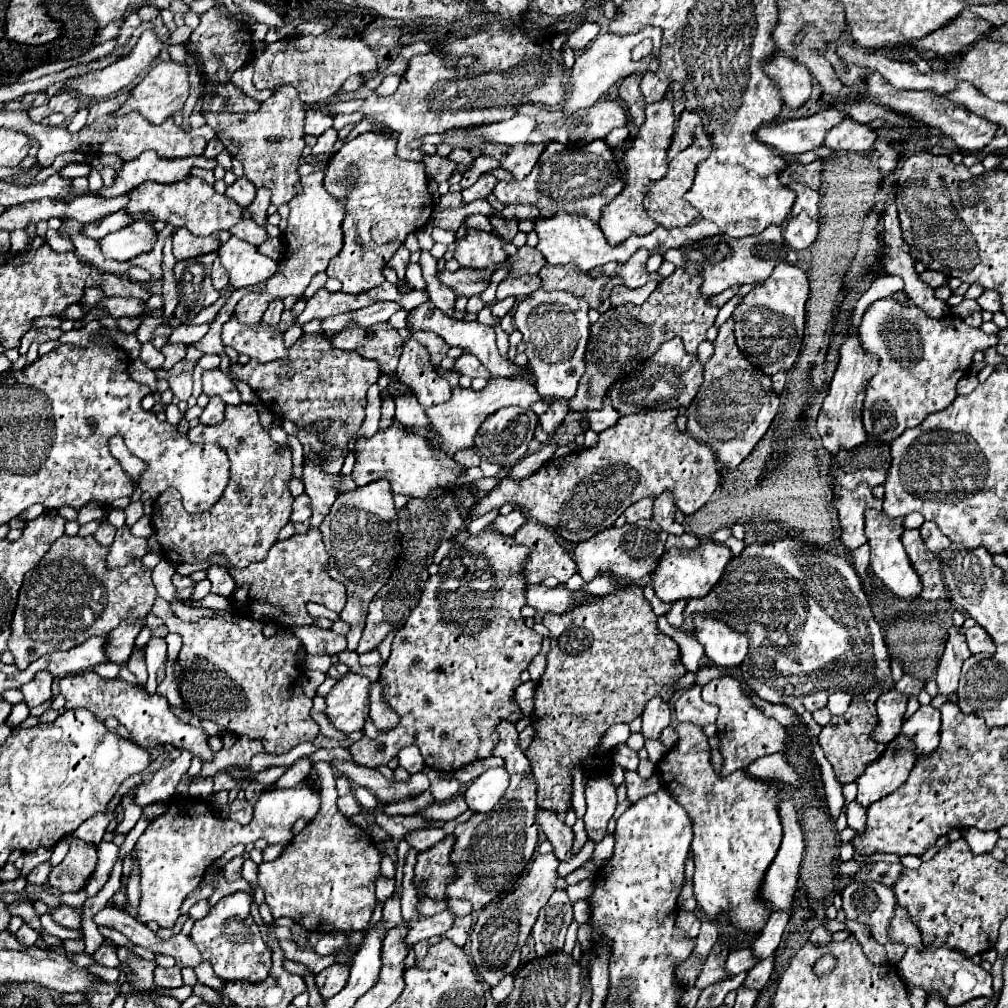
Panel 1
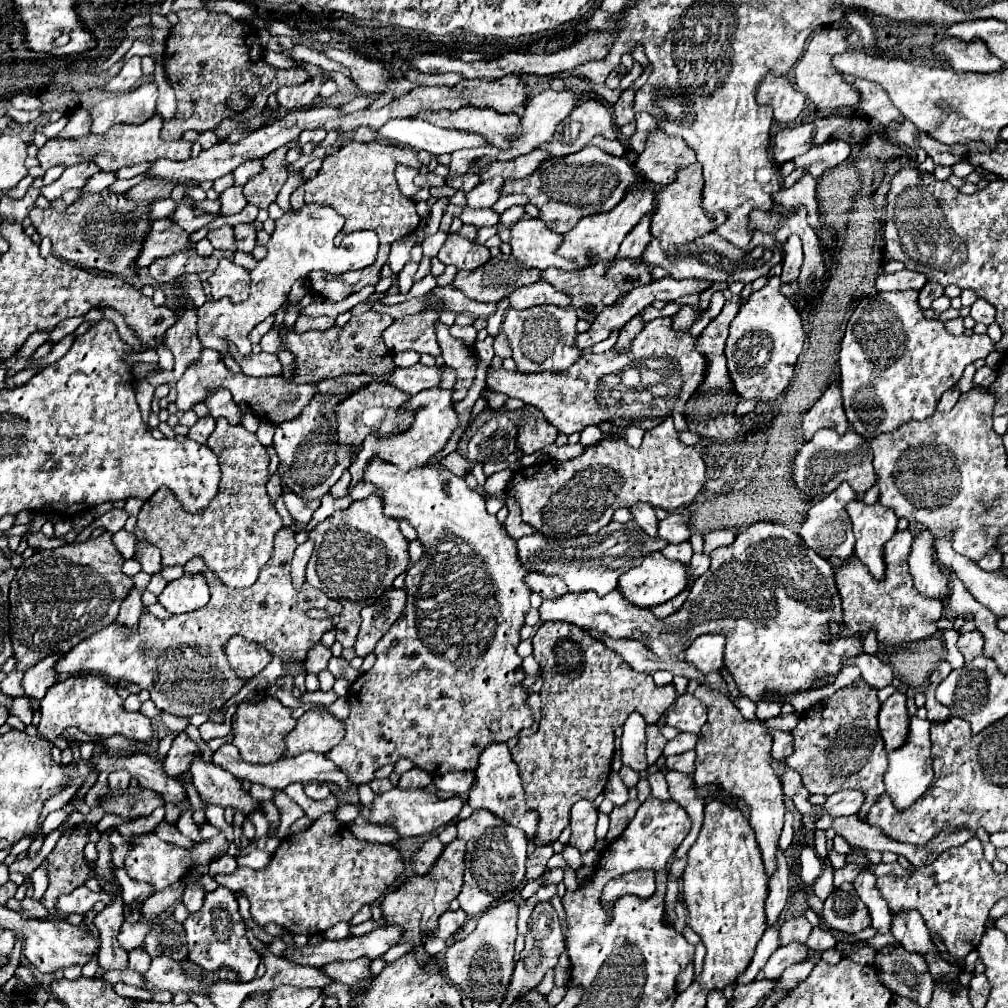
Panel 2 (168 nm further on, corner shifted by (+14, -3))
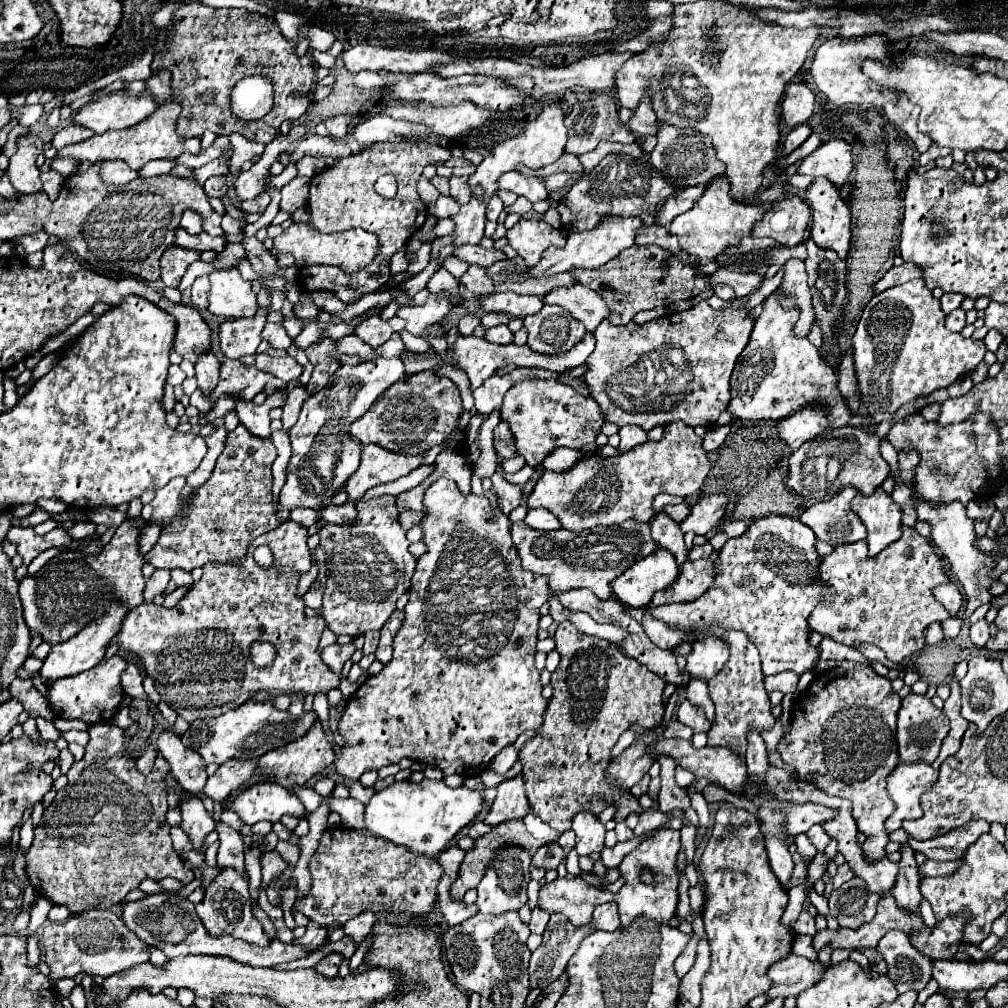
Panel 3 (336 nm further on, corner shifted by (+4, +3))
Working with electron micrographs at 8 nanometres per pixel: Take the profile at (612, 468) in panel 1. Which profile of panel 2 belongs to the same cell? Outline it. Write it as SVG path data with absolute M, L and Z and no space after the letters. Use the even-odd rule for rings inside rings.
M666 418L658 426L646 430L640 448L628 446L618 436L608 436L588 446L580 456L572 460L566 460L566 462L548 460L542 464L520 468L514 472L510 484L504 490L504 496L514 498L518 502L522 510L522 520L530 524L536 532L540 532L546 538L568 540L582 534L598 532L610 522L614 510L630 508L636 502L648 502L654 508L662 508L668 512L688 506L696 498L696 494L702 490L704 482L706 482L706 464L702 456L698 454L694 446L686 446L676 438L674 422L672 418Z

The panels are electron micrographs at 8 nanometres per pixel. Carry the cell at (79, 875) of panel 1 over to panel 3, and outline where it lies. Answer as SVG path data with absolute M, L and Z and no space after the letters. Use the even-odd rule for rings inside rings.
M94 724L88 732L90 742L84 758L72 764L68 784L58 790L52 804L44 808L42 820L34 830L34 842L26 854L26 874L36 894L48 898L52 904L68 906L72 914L80 914L88 908L120 904L124 896L146 878L162 880L170 876L182 884L190 884L194 872L184 868L172 848L170 826L164 818L166 760L158 756L152 774L144 778L134 768L122 728Z

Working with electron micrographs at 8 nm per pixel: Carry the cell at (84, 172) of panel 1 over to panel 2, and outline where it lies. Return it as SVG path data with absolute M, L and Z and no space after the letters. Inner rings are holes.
M98 172L94 176L90 176L84 184L84 190L90 190L90 192L102 192L104 188L108 188L112 182L114 182L114 174L112 172Z

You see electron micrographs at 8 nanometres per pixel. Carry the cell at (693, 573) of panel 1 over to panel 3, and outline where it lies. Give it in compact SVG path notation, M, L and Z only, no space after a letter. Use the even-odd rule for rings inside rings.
M656 548L624 574L612 580L610 588L618 602L630 608L646 608L656 590L664 590L678 578L678 566L668 550Z

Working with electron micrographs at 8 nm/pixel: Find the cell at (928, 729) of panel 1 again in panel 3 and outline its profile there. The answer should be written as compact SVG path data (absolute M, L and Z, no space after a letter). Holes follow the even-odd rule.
M900 764L888 776L888 794L896 806L894 814L886 820L886 832L902 828L904 820L918 820L922 816L920 794L928 790L938 778L938 772L924 764Z

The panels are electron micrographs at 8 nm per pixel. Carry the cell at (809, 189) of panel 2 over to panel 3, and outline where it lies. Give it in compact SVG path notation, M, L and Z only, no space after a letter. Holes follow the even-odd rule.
M816 178L804 194L812 208L810 238L816 246L834 250L842 260L848 258L852 242L852 214L828 178Z

